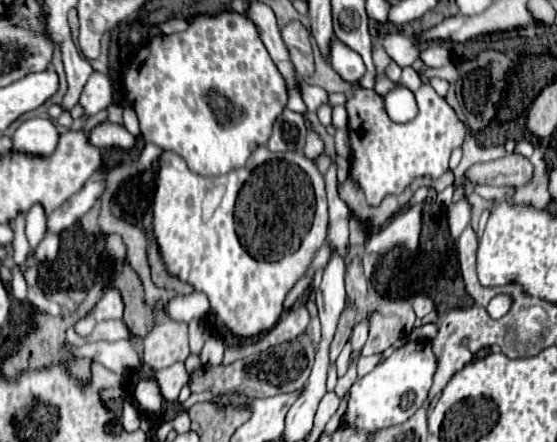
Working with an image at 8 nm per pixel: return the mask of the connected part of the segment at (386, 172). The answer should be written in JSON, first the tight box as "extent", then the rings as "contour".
{"extent":[330,37,466,207],"contour":[[[334,37],[330,47],[332,69],[352,85],[346,99],[348,111],[348,143],[350,143],[350,177],[364,191],[370,207],[382,203],[386,195],[400,195],[416,177],[438,179],[448,171],[448,159],[452,149],[460,147],[466,137],[466,125],[458,119],[456,111],[442,99],[430,83],[424,83],[416,93],[418,115],[408,123],[394,123],[384,107],[384,97],[374,89],[360,87],[364,75],[364,63],[358,53],[338,45]]]}

